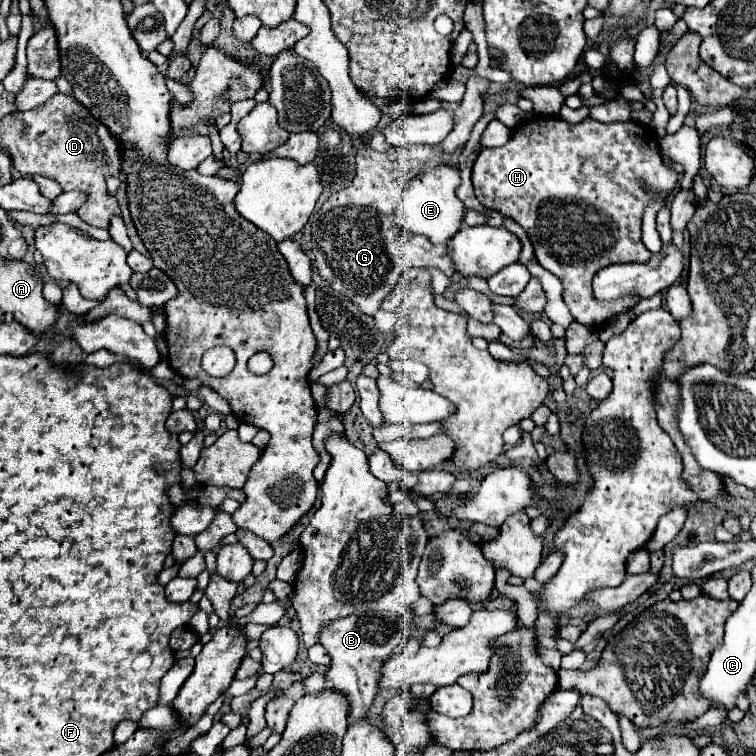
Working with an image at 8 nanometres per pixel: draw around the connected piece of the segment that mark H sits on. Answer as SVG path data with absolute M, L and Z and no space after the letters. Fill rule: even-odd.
M534 116L522 122L510 140L500 148L484 148L472 170L474 192L486 208L494 208L510 218L514 218L530 236L536 250L544 246L546 262L540 262L548 272L552 272L562 282L562 296L570 308L576 322L584 326L600 326L606 320L632 310L639 299L623 296L618 300L598 300L592 292L594 274L618 262L644 264L650 260L652 252L642 244L642 212L648 202L640 180L652 188L674 188L678 182L678 172L664 166L660 156L660 146L654 130L650 126L640 126L638 122L598 122L594 118L584 118L580 124L568 124L558 116Z

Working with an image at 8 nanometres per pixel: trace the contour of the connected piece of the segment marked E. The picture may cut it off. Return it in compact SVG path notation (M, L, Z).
M442 164L440 168L422 172L406 188L404 200L400 202L398 208L398 222L414 234L428 236L430 242L434 244L448 242L462 228L464 214L466 214L464 204L456 196L458 184L460 184L460 172L450 164Z

